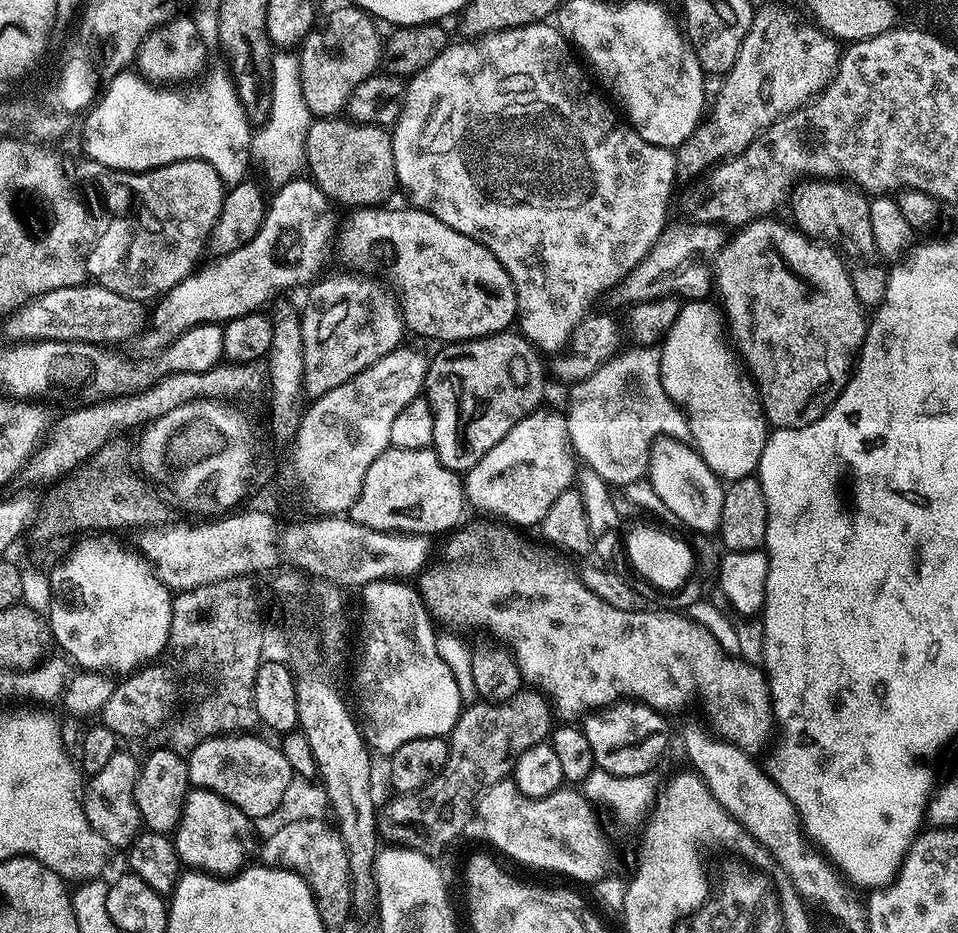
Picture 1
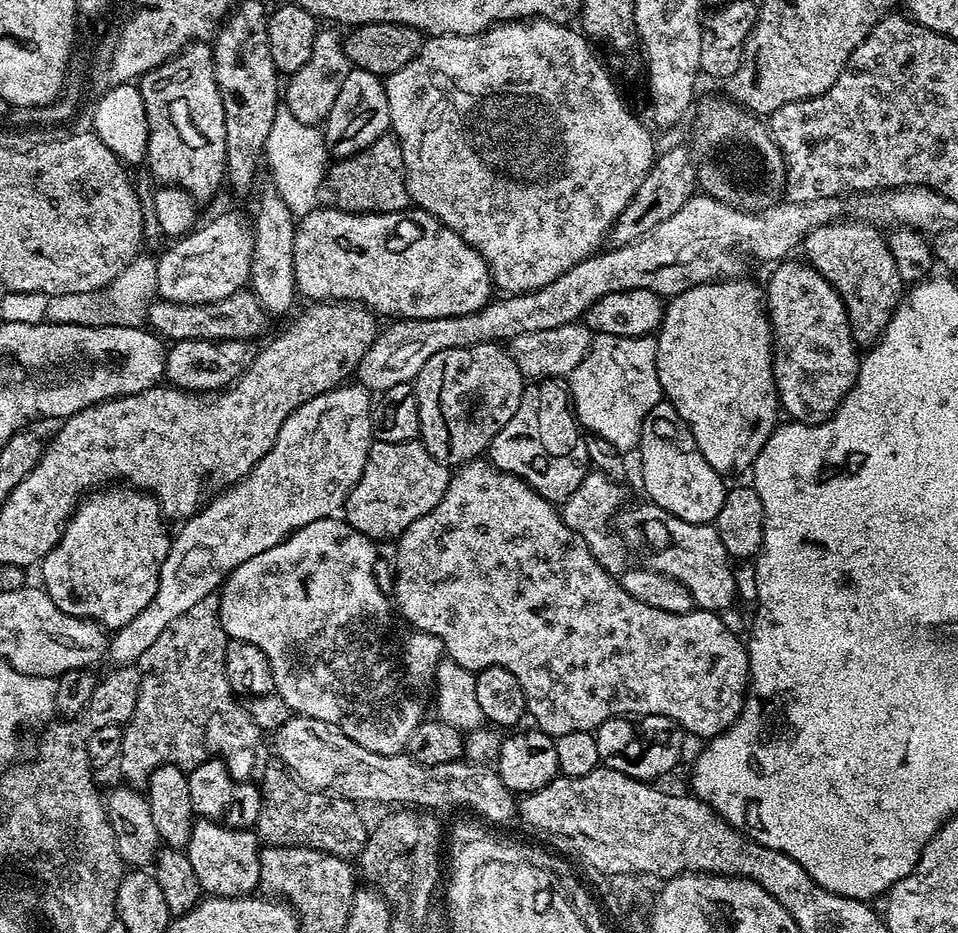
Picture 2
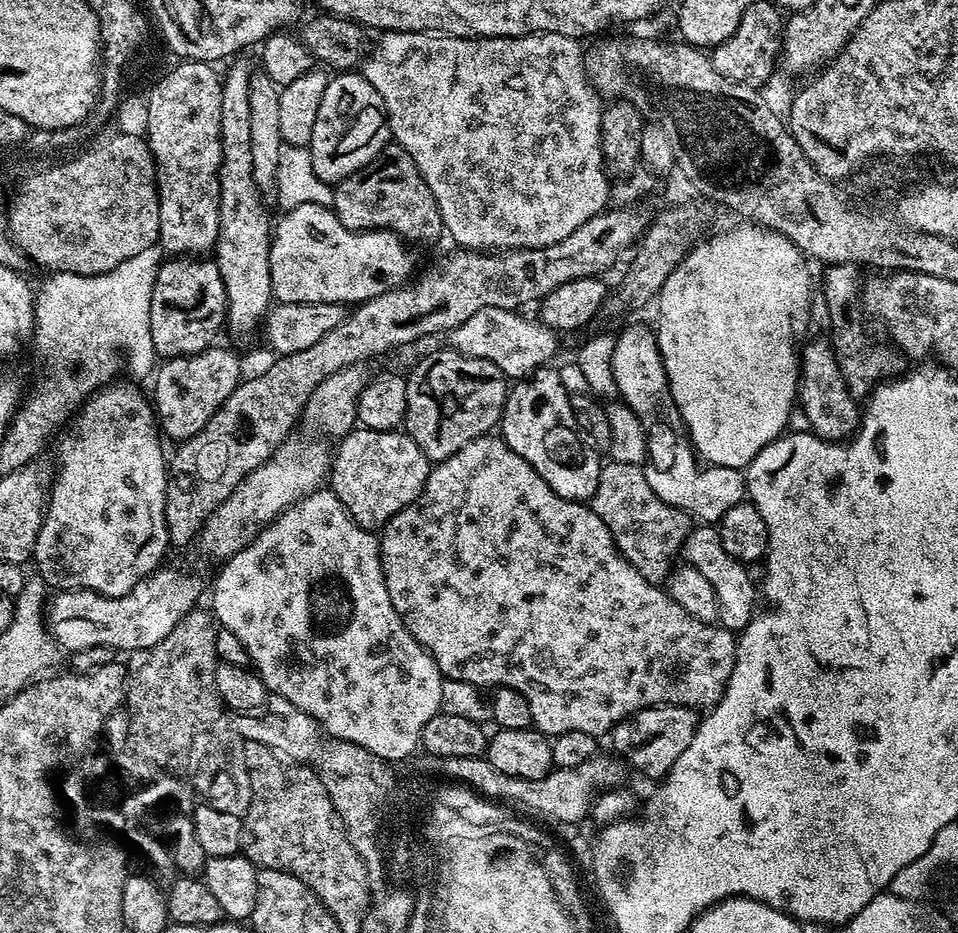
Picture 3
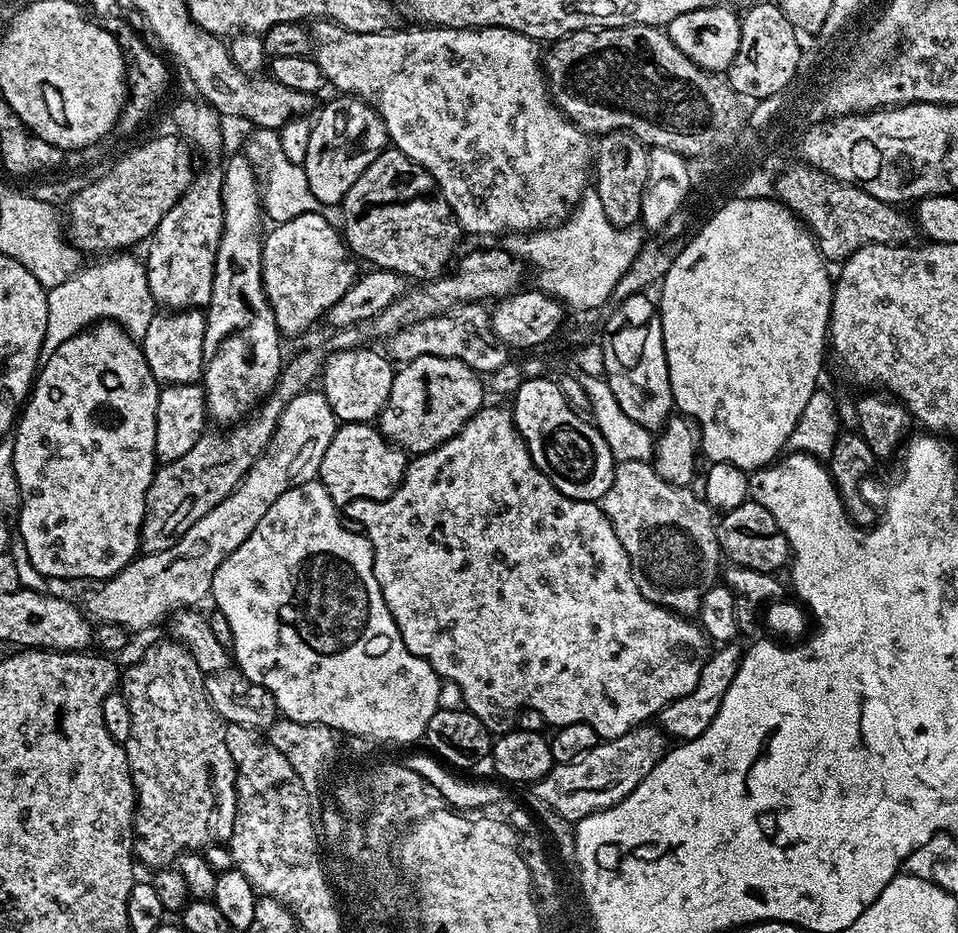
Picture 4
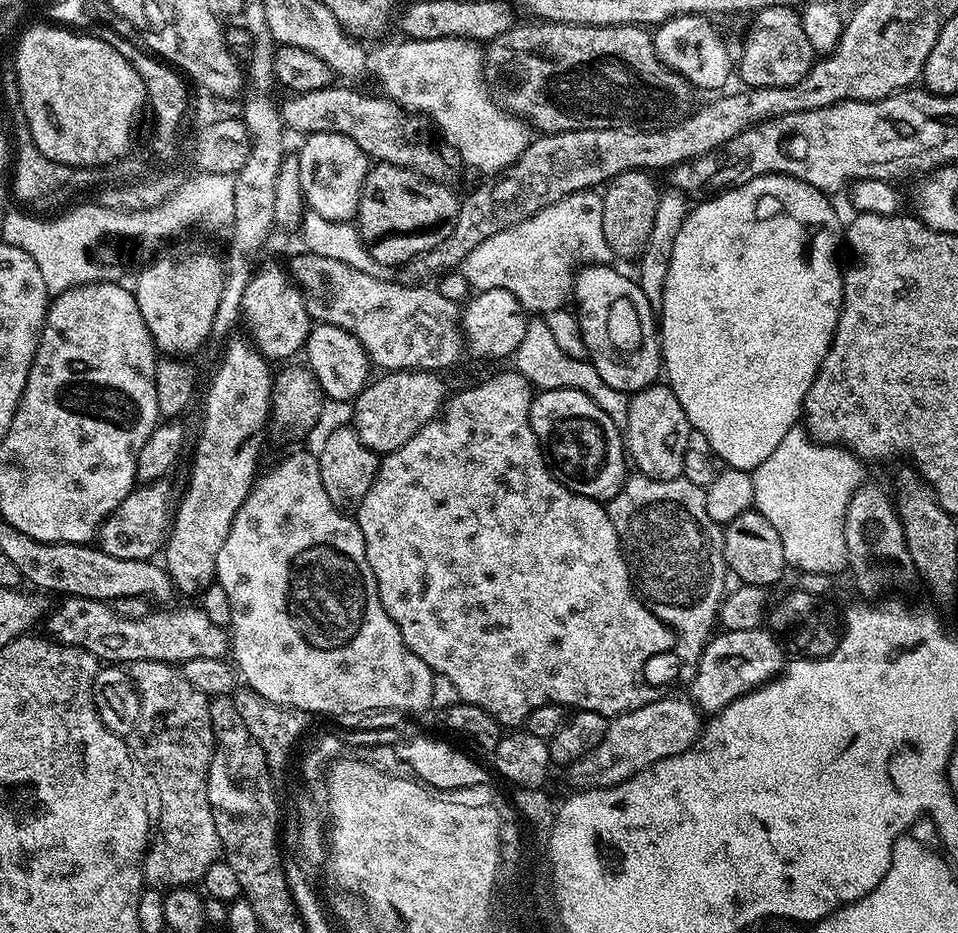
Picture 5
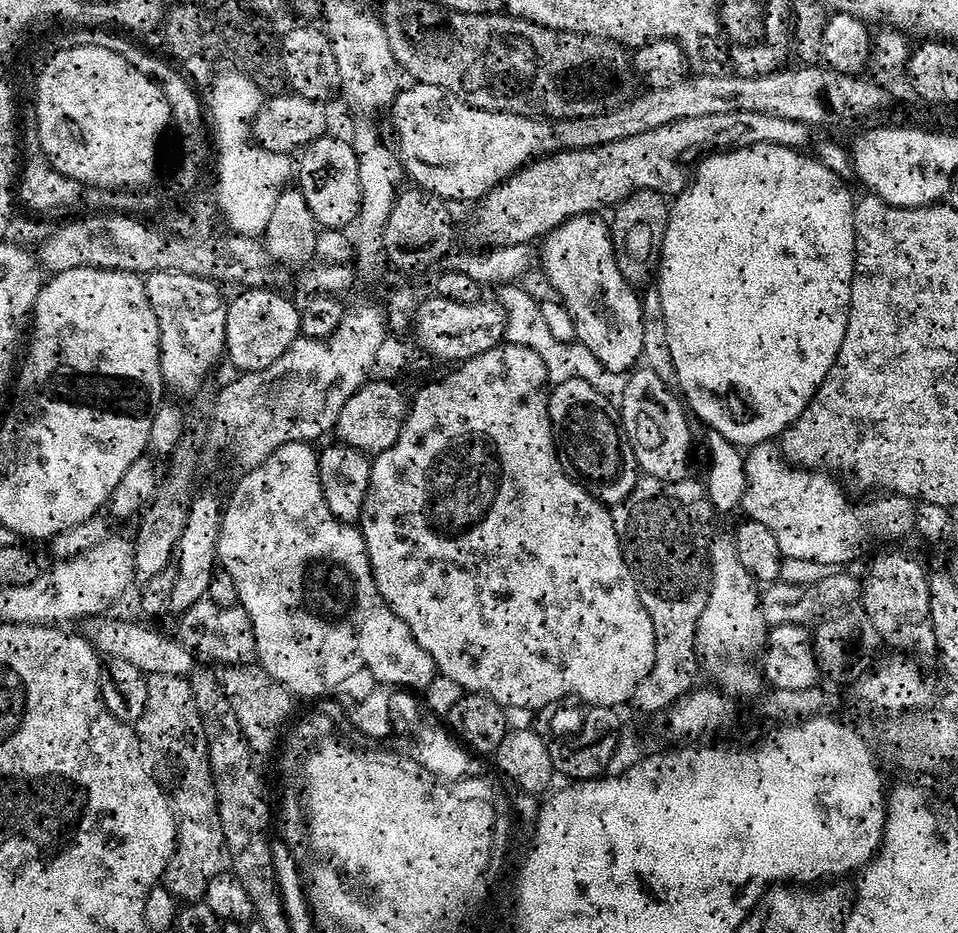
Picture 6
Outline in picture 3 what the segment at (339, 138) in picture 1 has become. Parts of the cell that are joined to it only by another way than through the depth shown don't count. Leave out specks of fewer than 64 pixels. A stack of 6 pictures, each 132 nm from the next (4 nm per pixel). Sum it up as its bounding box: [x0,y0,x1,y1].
[331,146,445,244]

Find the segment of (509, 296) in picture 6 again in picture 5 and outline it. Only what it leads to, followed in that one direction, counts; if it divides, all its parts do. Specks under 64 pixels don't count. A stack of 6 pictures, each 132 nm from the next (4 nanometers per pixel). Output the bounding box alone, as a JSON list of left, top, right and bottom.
[514,318,629,426]

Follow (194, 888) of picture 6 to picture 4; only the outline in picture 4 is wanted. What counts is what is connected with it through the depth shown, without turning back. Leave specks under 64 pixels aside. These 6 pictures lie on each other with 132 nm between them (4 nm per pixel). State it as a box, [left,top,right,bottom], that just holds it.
[122,638,227,870]

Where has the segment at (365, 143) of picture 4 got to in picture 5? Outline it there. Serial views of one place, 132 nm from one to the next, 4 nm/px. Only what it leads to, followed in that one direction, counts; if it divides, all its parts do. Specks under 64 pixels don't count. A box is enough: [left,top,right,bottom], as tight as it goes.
[298,133,370,221]

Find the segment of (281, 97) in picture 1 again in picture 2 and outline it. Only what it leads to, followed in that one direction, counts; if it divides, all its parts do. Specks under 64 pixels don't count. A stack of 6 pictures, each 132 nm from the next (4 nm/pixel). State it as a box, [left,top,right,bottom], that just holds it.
[263,106,330,218]

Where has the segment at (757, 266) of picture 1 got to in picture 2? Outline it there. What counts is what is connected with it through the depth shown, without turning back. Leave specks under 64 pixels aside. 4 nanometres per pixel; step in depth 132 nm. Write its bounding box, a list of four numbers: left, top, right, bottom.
[766,258,860,424]

